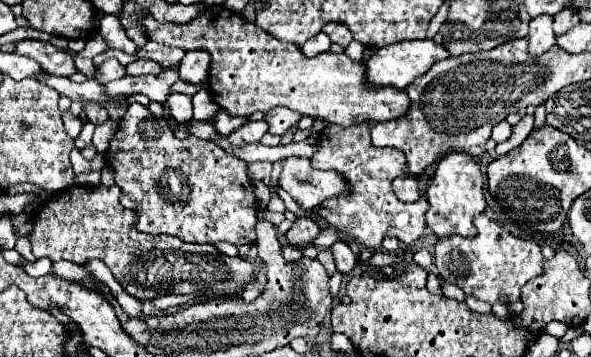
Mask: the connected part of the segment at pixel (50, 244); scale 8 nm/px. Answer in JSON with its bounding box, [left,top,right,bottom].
[29,186,255,300]

